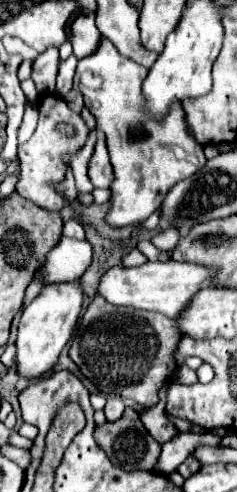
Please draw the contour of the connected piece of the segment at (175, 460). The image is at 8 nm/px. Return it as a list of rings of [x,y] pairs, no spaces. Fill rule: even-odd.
[[[180,431],[172,441],[166,441],[162,445],[162,455],[160,455],[160,461],[156,465],[156,471],[170,475],[172,471],[178,469],[180,463],[186,461],[190,451],[193,451],[196,447],[200,445],[220,445],[220,442],[221,438],[211,433],[206,432],[204,435],[198,435],[194,432]]]

